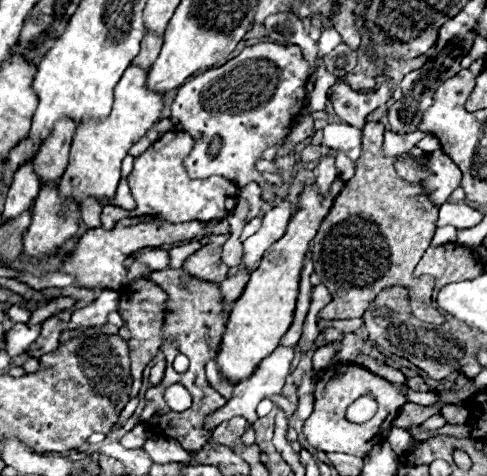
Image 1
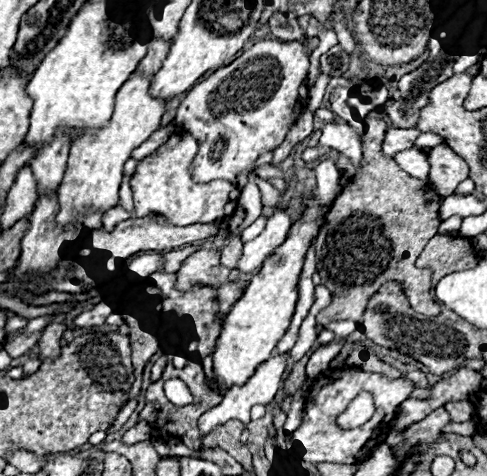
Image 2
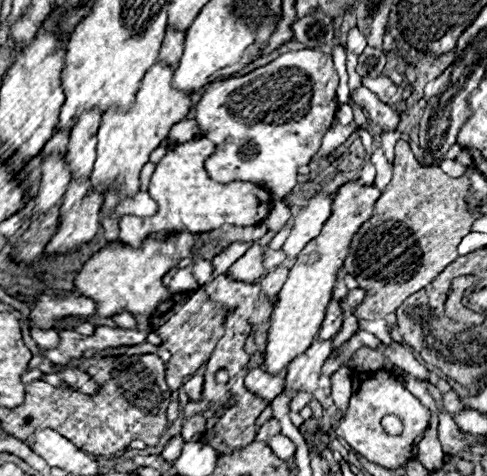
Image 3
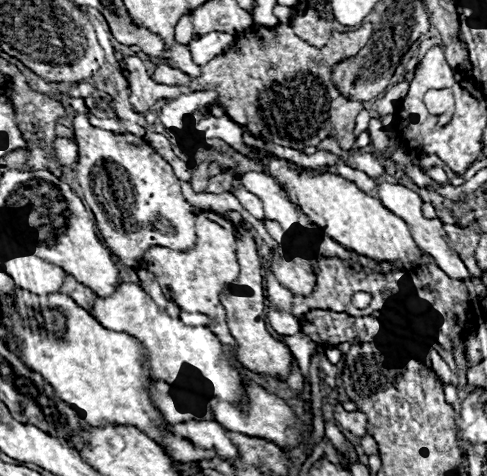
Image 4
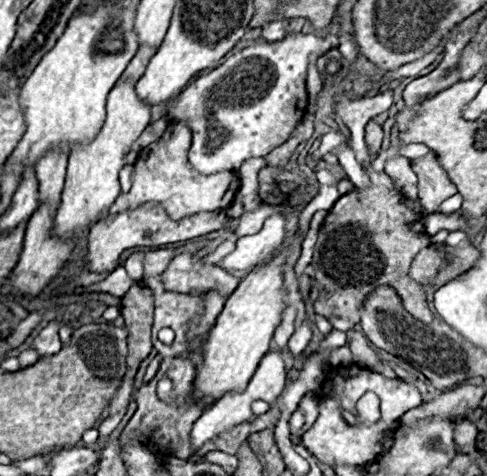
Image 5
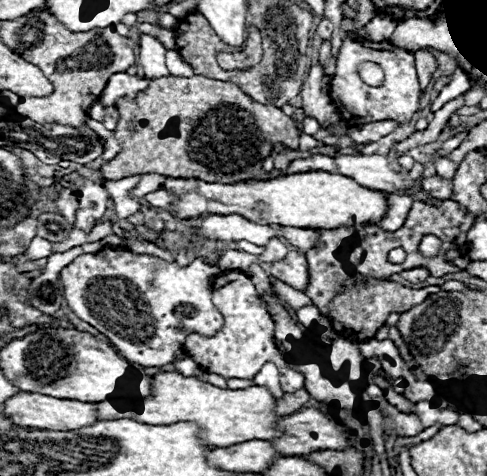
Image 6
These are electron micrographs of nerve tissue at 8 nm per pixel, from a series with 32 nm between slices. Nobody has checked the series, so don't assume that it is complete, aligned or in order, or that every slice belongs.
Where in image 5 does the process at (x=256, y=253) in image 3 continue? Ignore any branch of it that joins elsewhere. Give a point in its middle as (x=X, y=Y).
(x=182, y=276)

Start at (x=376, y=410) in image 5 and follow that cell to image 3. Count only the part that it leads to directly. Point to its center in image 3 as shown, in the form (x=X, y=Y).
(x=392, y=425)

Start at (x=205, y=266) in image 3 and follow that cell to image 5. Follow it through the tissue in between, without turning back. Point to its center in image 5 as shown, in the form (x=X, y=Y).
(x=134, y=267)

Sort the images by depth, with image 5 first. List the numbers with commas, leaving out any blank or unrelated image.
5, 4, 2, 1, 6, 3

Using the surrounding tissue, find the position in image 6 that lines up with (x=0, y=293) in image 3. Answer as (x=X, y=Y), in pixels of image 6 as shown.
(x=392, y=469)

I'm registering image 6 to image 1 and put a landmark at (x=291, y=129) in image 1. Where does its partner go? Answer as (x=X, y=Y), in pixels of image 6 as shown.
(x=138, y=247)

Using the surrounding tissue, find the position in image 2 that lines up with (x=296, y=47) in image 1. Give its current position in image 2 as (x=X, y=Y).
(x=296, y=44)

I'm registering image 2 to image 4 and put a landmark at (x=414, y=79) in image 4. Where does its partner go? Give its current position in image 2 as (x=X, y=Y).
(x=382, y=372)

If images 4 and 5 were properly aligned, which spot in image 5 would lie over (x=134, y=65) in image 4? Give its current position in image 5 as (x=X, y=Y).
(x=382, y=103)

